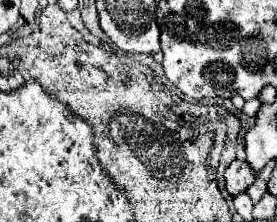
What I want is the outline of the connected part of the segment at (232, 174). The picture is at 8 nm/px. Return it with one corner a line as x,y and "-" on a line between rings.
234,160
234,162
230,162
224,178
226,178
228,194
238,196
240,192
244,192
252,184
256,174
252,172
252,168
248,168
246,160

